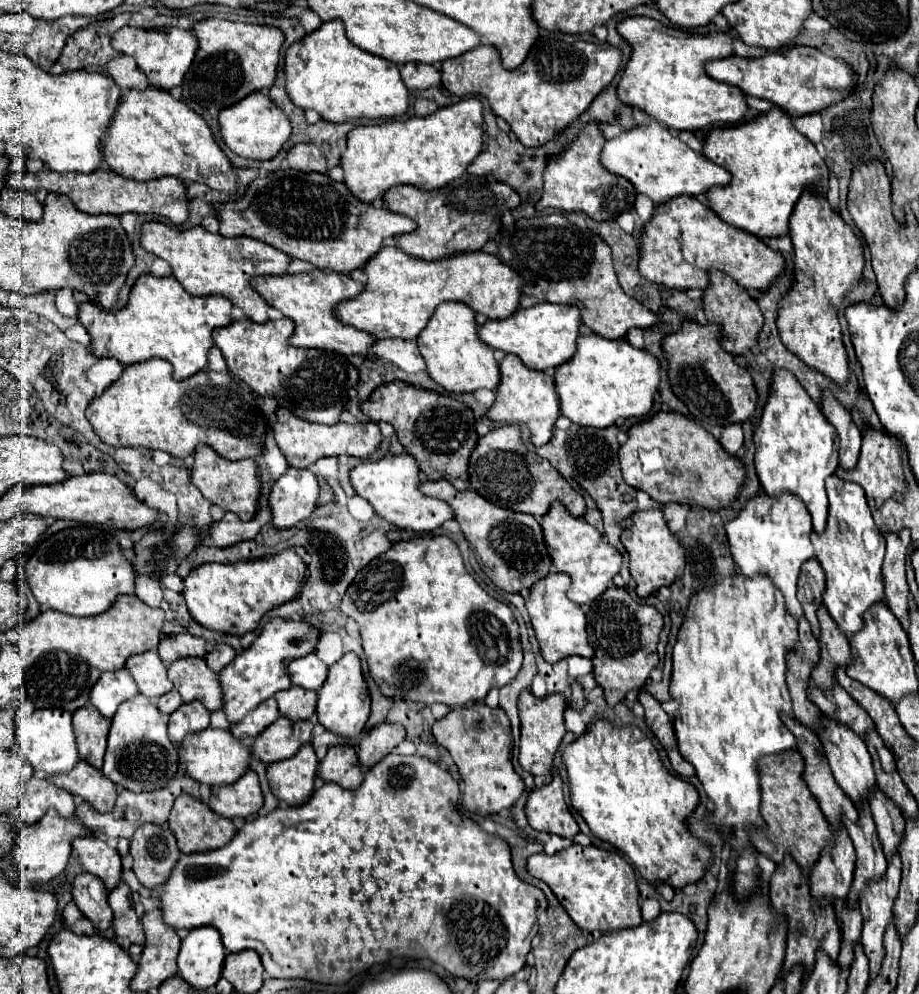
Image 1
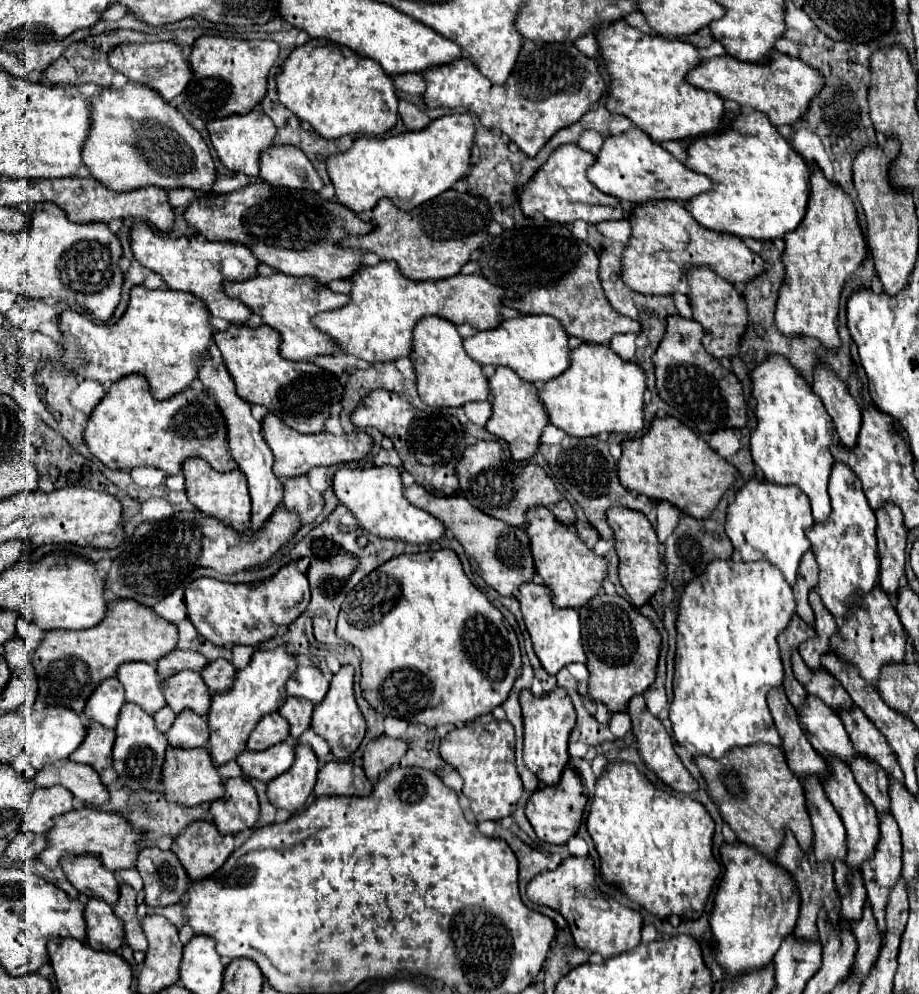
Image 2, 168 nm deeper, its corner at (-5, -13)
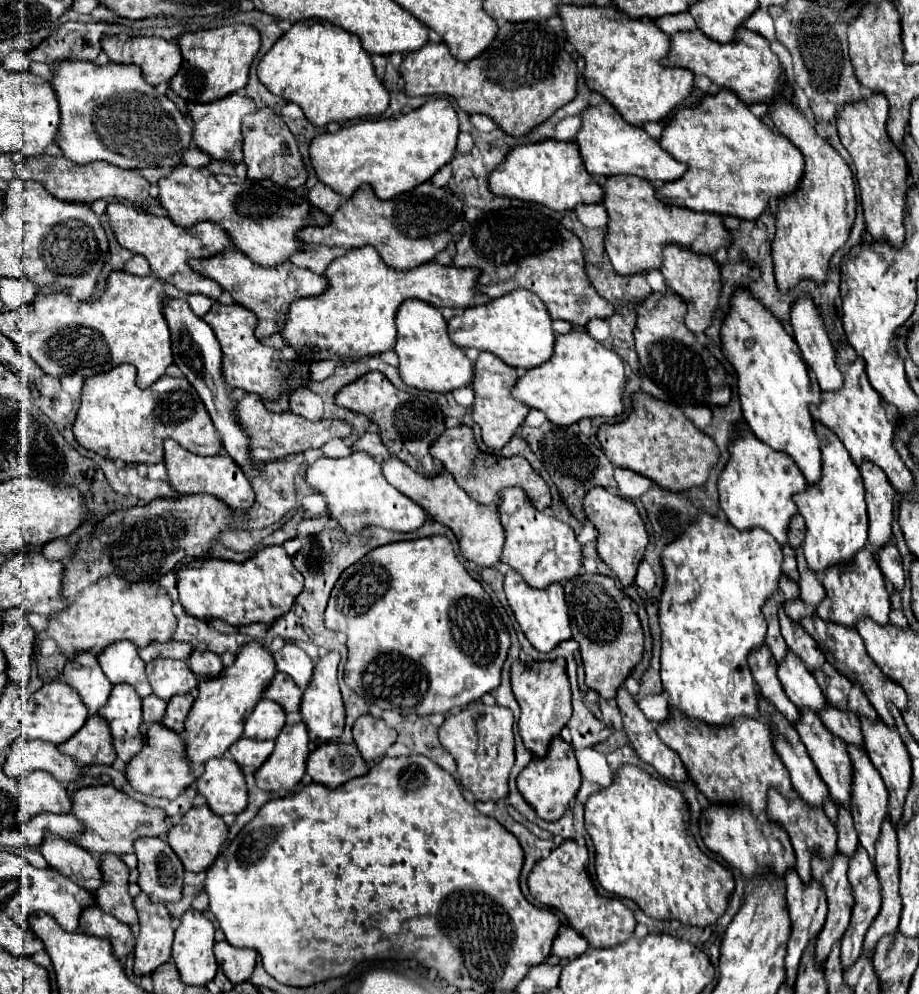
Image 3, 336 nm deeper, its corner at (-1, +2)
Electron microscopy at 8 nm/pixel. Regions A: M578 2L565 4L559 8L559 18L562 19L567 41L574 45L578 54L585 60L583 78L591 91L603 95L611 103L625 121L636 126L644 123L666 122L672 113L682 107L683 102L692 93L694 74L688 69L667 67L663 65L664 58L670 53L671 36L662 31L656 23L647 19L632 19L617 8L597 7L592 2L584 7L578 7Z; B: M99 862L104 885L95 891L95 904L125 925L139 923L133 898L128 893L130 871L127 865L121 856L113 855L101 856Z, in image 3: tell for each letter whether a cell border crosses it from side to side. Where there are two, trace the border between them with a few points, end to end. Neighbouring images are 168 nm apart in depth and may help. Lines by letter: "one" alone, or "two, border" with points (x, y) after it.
A: one
B: one

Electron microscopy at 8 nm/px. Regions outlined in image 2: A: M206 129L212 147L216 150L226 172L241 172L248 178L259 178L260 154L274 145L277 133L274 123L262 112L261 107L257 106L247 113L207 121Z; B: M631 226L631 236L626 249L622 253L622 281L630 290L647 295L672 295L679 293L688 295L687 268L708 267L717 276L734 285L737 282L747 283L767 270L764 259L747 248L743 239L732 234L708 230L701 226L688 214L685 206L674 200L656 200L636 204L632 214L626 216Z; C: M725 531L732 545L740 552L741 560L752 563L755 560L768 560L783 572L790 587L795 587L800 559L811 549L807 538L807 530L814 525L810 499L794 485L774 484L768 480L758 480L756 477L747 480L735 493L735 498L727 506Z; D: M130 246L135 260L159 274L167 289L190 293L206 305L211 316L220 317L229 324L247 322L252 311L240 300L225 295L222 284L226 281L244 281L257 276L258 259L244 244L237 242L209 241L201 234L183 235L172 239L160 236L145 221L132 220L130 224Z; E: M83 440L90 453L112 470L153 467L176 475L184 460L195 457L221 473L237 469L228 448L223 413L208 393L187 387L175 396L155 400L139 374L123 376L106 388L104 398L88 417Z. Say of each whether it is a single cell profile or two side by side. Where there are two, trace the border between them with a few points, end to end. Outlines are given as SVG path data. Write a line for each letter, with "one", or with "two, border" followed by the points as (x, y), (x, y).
A: one
B: one
C: one
D: one
E: one

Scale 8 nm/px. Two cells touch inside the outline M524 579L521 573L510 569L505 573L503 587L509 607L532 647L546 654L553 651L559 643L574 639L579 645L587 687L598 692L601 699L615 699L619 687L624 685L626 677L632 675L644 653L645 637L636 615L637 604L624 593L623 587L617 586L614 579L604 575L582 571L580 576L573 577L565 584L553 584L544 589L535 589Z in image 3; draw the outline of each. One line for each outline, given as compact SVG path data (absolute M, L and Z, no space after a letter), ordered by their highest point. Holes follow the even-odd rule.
M510 569L505 573L504 593L509 607L518 620L526 639L540 653L550 653L563 641L572 639L569 611L566 606L563 584L553 584L544 589L535 589L524 581L524 576Z
M585 571L563 584L566 606L570 619L572 639L577 641L585 671L585 683L589 689L598 692L601 699L615 699L618 689L624 685L626 677L632 675L635 667L642 661L644 653L644 631L640 625L637 604L624 593L623 587L617 586L611 577L590 574Z

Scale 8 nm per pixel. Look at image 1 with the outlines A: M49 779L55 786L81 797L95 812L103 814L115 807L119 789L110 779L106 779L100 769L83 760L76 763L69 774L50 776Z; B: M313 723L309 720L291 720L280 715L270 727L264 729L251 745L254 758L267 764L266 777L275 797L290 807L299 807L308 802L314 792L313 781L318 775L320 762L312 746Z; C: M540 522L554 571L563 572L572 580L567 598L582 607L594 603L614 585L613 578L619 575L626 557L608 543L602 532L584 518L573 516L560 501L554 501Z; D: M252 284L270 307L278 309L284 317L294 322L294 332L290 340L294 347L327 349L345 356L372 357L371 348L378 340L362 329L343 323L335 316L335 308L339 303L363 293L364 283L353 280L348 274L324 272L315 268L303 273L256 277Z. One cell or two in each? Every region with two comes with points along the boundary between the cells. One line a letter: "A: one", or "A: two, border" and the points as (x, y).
A: one
B: two, border (310, 744), (305, 743), (291, 756), (267, 764)
C: one
D: one

